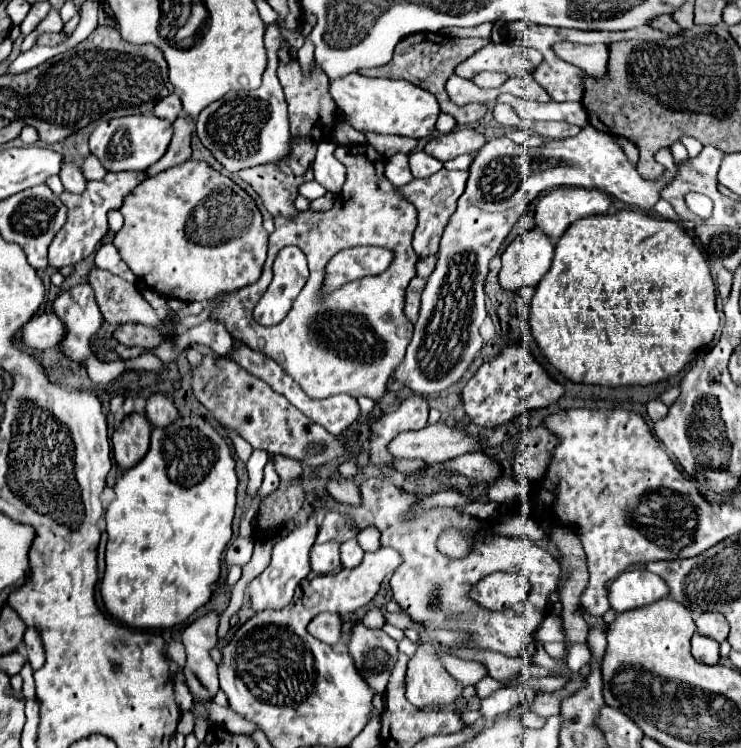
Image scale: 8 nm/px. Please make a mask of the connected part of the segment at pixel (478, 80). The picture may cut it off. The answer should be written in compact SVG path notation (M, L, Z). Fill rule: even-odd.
M481 72L472 81L479 87L499 87L508 79L507 75L496 72Z

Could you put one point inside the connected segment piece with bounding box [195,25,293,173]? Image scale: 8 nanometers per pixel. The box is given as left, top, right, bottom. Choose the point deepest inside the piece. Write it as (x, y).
(242, 130)

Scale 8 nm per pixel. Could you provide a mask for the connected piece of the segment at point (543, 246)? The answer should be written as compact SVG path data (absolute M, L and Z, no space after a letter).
M637 209L575 221L559 239L555 257L553 241L541 229L529 229L505 249L501 263L499 283L507 291L519 291L525 285L535 287L547 273L537 285L531 303L531 331L547 361L575 383L623 387L663 381L683 371L683 367L713 341L719 327L715 283L691 235L675 221L651 217Z

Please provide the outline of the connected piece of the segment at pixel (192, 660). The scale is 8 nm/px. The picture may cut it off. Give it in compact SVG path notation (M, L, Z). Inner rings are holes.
M209 613L193 621L183 631L183 645L187 651L187 663L183 667L183 673L195 705L211 701L219 691L217 663L209 657L209 649L217 643L217 625L219 615Z

